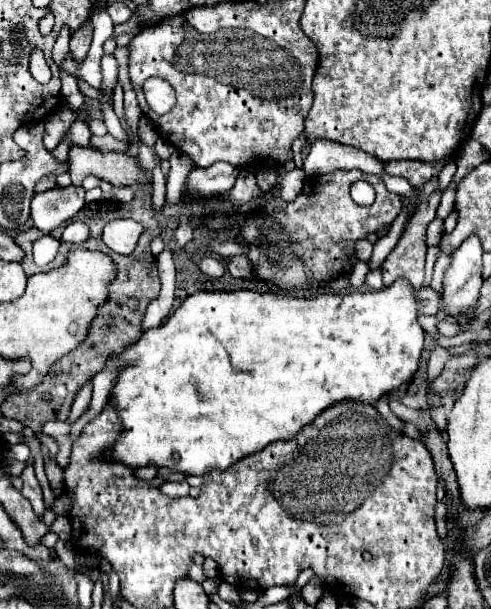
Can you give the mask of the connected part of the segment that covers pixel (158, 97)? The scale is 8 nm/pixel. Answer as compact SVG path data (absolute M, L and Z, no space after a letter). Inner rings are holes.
M148 78L144 82L144 96L146 96L148 106L152 110L156 110L156 114L170 112L174 108L174 102L176 102L174 88L162 78Z

